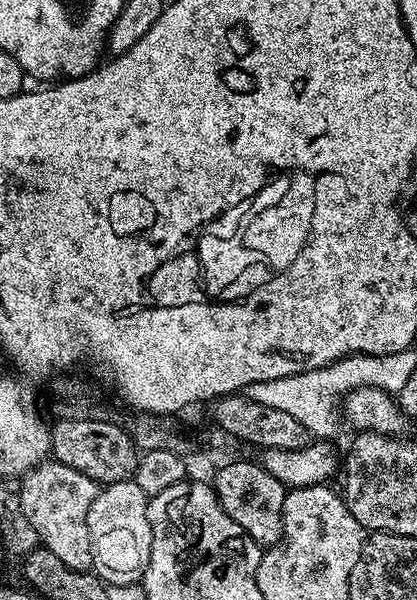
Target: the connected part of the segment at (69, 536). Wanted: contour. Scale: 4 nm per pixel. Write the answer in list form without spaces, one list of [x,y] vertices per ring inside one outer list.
[[[45,459],[41,465],[36,465],[19,478],[18,485],[22,515],[26,515],[30,527],[34,527],[37,542],[58,555],[66,567],[89,572],[92,569],[92,548],[86,515],[98,492],[96,481],[82,475],[82,471],[74,471],[74,467]]]

